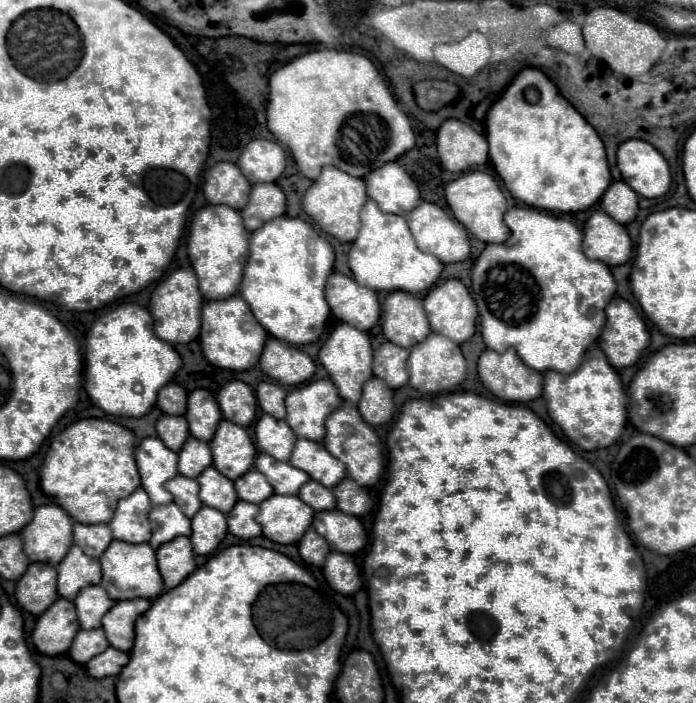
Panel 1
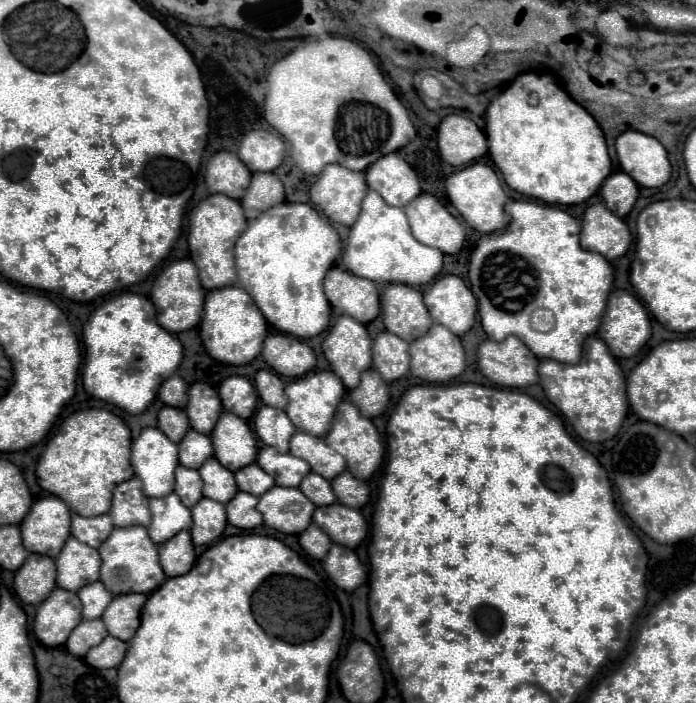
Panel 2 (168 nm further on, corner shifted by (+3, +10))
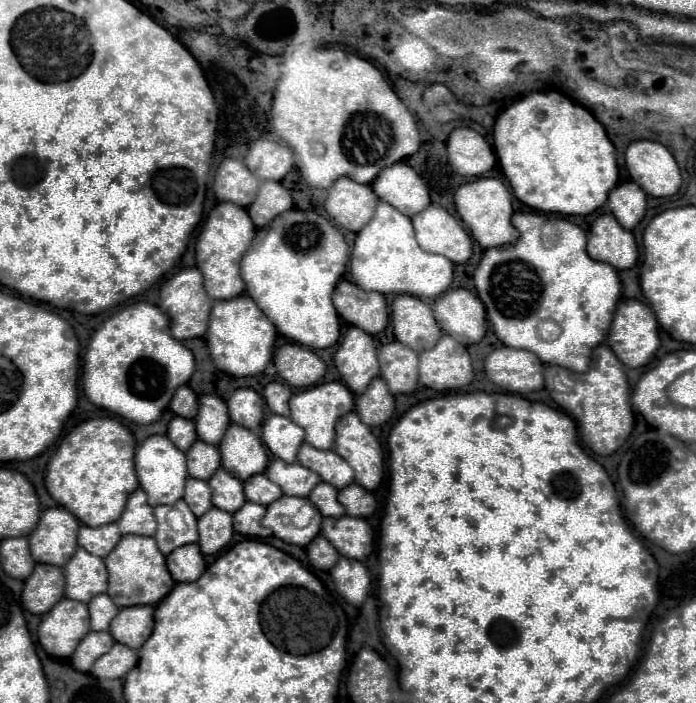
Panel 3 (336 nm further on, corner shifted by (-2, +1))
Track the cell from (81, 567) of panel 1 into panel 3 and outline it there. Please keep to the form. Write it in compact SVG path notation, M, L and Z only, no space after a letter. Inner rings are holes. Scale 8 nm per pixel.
M77 548L73 558L63 568L65 596L89 602L93 596L107 592L107 568L99 556Z

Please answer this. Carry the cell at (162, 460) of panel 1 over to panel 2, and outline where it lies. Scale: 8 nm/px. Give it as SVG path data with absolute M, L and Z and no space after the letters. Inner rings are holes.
M146 427L132 443L130 463L142 481L146 497L166 497L174 491L174 469L178 467L178 445L158 427Z

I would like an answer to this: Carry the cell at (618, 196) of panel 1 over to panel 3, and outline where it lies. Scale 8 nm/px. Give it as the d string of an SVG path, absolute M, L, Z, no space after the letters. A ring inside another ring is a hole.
M621 182L609 192L607 204L613 216L621 222L621 226L633 230L645 214L647 194L635 182Z

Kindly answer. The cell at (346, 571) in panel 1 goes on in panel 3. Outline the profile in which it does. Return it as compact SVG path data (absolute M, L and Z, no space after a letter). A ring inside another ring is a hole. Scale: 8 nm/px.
M341 556L337 566L333 566L329 574L335 582L335 590L349 604L359 606L367 598L371 578L369 578L369 570L359 560Z

